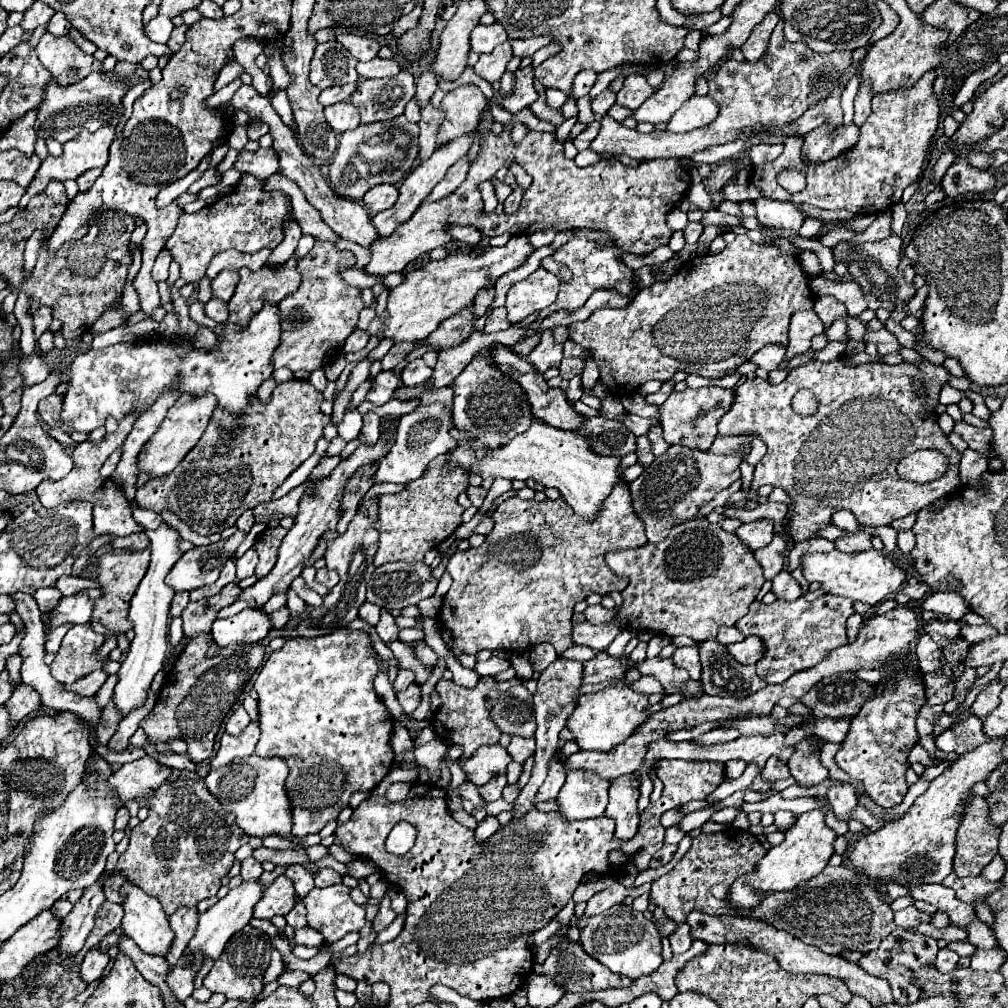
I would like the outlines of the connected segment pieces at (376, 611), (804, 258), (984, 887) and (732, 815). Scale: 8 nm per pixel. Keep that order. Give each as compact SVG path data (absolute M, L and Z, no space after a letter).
M366 601L360 607L358 617L362 621L366 621L370 627L374 627L378 623L378 617L380 617L380 607Z
M806 250L800 256L800 264L804 269L804 272L808 275L809 278L819 277L823 271L819 258L815 255L815 253Z
M950 873L944 879L944 885L950 887L950 889L954 889L956 897L960 901L970 903L970 905L974 905L976 901L984 901L988 893L992 893L994 889L1000 887L1000 883L988 883L982 877L966 877L966 879L960 879L956 873Z
M724 807L724 809L718 809L718 811L714 811L714 815L710 817L710 821L714 821L714 823L732 823L734 819L736 819L736 815L738 815L738 811L736 809L732 809L732 807Z

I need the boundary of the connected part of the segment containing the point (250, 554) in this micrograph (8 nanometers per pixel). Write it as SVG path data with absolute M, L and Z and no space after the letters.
M250 547L240 559L236 559L236 567L238 567L238 575L236 575L236 583L242 581L244 577L254 575L254 567L258 565L258 553L254 553L254 547Z

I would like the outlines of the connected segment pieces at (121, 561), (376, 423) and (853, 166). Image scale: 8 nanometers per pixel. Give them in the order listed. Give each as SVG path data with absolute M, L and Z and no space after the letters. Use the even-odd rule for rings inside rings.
M144 549L144 551L138 551L138 553L132 553L132 551L110 551L110 553L104 553L104 555L96 557L96 561L90 565L90 569L94 571L92 579L98 583L100 591L102 591L102 597L94 601L92 617L90 617L88 625L100 623L108 631L112 631L112 635L126 633L126 631L132 629L132 625L128 621L130 599L136 593L136 587L142 581L146 569L148 569L148 561L150 561L150 549Z
M370 413L364 417L364 427L362 427L362 435L360 441L362 443L376 443L380 435L380 417L376 413Z
M928 71L920 77L920 81L910 89L890 91L884 95L876 95L872 101L872 113L866 119L866 123L860 127L860 139L856 147L848 149L840 157L834 157L820 165L806 165L802 161L800 137L790 137L784 143L784 151L778 159L766 165L754 167L750 181L762 189L762 193L770 199L782 199L782 201L796 201L796 203L810 203L820 209L828 211L850 211L850 213L882 213L892 209L900 197L902 191L914 183L924 167L926 149L932 141L932 135L938 129L938 117L940 107L932 93L936 73ZM784 169L802 169L806 171L806 189L796 195L788 195L780 183L778 173Z

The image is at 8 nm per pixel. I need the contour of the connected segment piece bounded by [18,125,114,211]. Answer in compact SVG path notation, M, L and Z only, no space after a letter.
M102 127L98 129L96 133L90 133L90 131L82 131L78 133L74 139L70 139L68 143L64 143L64 153L60 157L46 157L36 173L36 177L32 179L32 183L28 185L25 194L19 201L18 208L20 211L27 207L28 202L34 195L38 195L40 191L46 189L48 181L52 179L58 179L58 181L66 181L66 179L76 179L80 173L88 171L88 169L94 169L94 167L104 167L106 161L108 161L108 149L110 149L110 143L114 139L114 127Z

